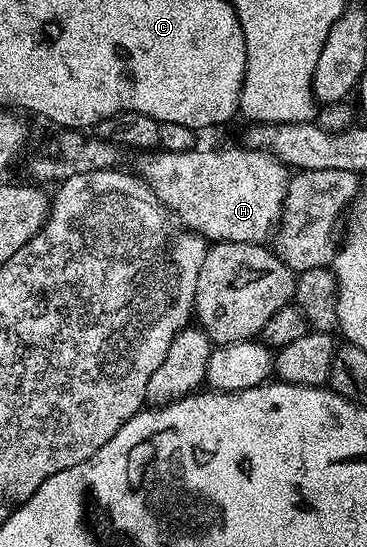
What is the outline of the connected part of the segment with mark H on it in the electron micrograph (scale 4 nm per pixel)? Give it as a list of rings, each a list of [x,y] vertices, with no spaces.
[[[243,144],[232,146],[229,150],[203,150],[197,148],[195,150],[187,150],[186,152],[170,152],[169,150],[160,150],[159,152],[149,153],[140,162],[139,177],[144,179],[145,184],[154,192],[154,196],[158,196],[158,200],[162,200],[162,204],[167,210],[172,211],[173,215],[178,219],[181,226],[185,230],[193,230],[195,234],[213,242],[255,242],[264,244],[273,237],[274,231],[280,224],[280,213],[284,211],[284,197],[288,191],[288,180],[290,177],[289,167],[280,162],[272,154],[268,154],[265,150],[250,150]]]

